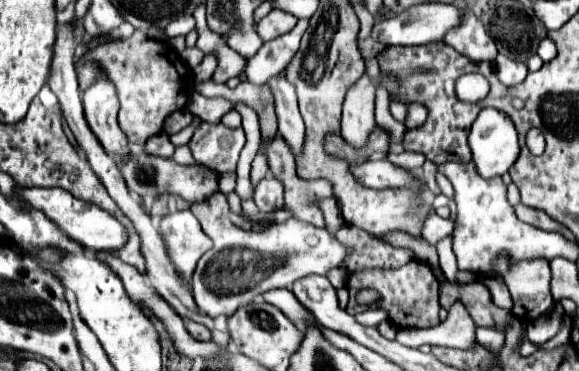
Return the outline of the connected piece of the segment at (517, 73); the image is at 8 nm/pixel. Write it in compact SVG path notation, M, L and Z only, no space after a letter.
M503 54L497 56L495 60L495 68L497 68L497 76L499 80L505 84L505 86L515 86L515 84L521 84L527 76L527 64L525 62L517 62L517 60L511 60Z

